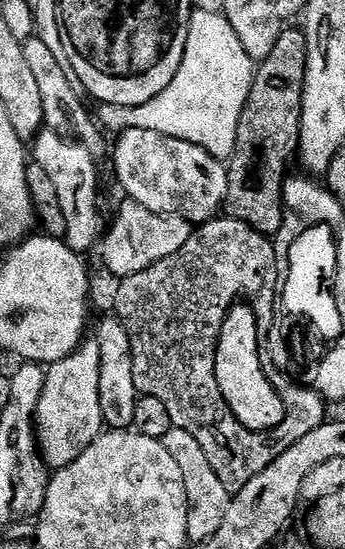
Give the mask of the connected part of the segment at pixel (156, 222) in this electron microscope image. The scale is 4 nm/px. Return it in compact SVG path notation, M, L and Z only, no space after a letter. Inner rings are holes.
M126 198L125 204L117 211L113 224L108 224L103 238L99 243L101 259L111 274L117 275L118 280L126 279L129 275L143 273L143 269L151 269L155 261L163 261L163 257L171 257L171 253L179 253L183 245L195 230L194 224L183 217L151 213L151 209L139 205L134 199Z

